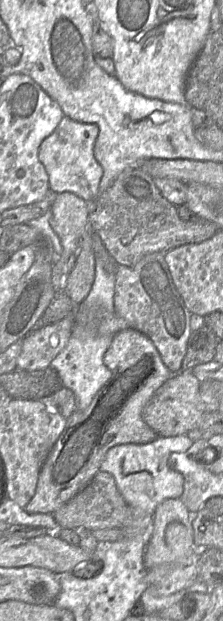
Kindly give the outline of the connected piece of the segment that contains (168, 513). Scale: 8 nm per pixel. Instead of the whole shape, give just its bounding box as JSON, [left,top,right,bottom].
[144,498,199,569]

